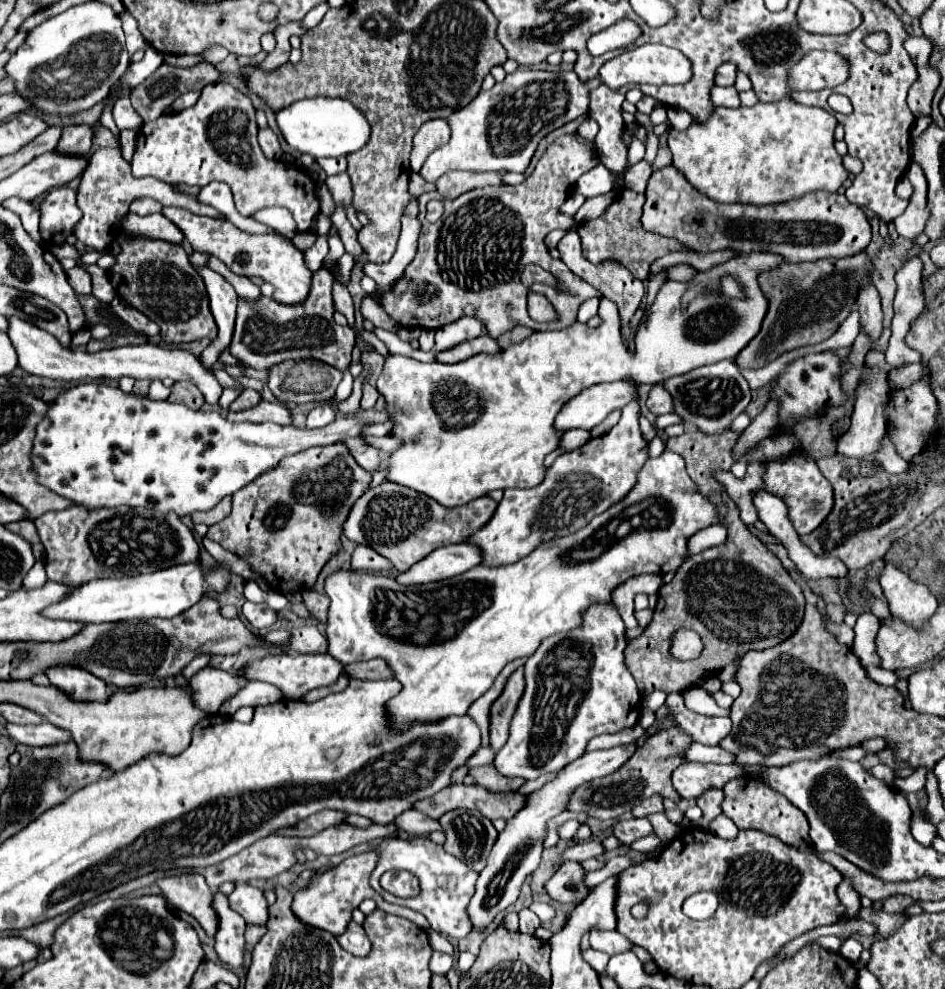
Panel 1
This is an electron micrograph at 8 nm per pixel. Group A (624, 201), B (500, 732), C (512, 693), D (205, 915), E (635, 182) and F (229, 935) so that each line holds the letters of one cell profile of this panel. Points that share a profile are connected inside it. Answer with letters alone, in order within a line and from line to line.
A
B C
D
E
F

